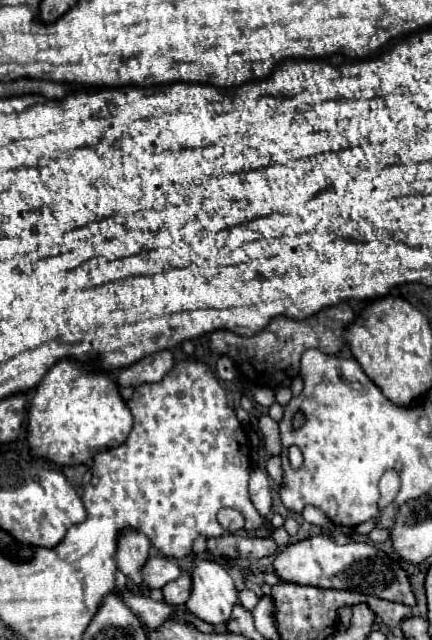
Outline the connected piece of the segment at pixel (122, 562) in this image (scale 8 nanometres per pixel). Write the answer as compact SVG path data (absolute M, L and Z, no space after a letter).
M123 529L117 539L117 551L115 561L117 567L139 587L143 587L145 595L149 595L143 579L141 579L141 567L145 565L145 559L149 557L149 539L141 531L135 529Z

